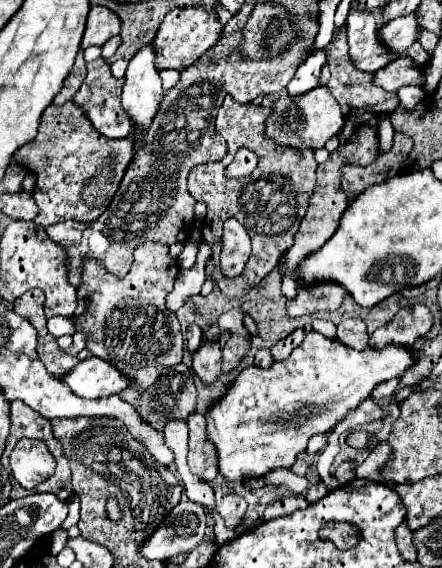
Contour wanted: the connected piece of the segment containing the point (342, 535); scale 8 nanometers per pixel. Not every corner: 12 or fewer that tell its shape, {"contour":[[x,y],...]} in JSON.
{"contour":[[349,522],[325,526],[323,540],[347,550],[357,544],[361,534]]}

